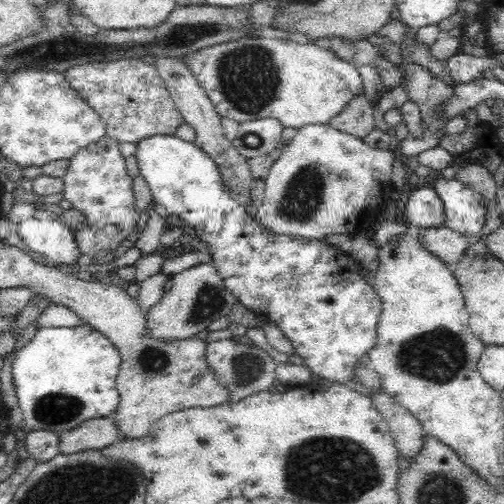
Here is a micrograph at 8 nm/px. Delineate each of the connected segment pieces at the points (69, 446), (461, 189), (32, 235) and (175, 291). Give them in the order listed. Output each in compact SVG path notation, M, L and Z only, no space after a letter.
M114 416L87 420L60 434L61 454L104 449L119 440L119 428Z
M441 175L432 188L443 203L443 224L464 237L479 236L485 222L485 208L472 188L459 179L447 180Z
M28 218L15 225L27 249L44 254L51 262L72 266L78 260L73 231L61 218Z
M211 263L198 264L173 275L171 289L159 300L158 306L148 311L147 336L174 341L203 333L210 322L227 316L237 303L235 294L224 284L216 267Z

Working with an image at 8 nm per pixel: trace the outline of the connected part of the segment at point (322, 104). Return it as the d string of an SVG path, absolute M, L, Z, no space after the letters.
M242 37L204 46L196 50L191 57L182 57L182 61L200 83L222 119L232 119L240 124L272 117L278 119L283 128L295 129L310 124L328 125L331 118L334 118L356 94L364 90L359 70L356 65L338 58L337 54L320 43L298 44L286 40Z

